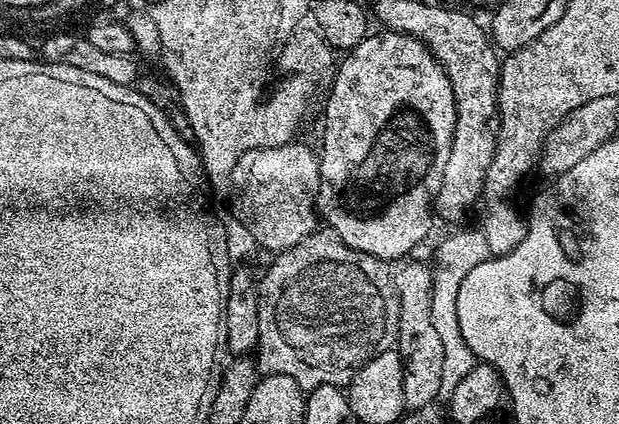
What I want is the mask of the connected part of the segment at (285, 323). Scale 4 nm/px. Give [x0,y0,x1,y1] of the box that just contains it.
[256,227,398,391]

